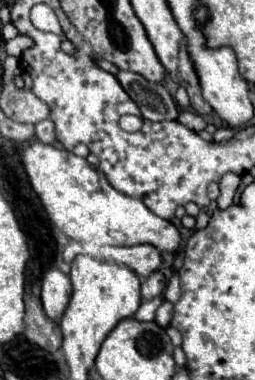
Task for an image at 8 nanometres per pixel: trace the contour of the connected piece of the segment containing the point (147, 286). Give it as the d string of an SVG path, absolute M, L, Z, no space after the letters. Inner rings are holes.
M156 270L148 278L144 278L144 282L142 282L142 298L150 300L156 296L162 296L164 288L166 288L166 278L160 270Z

